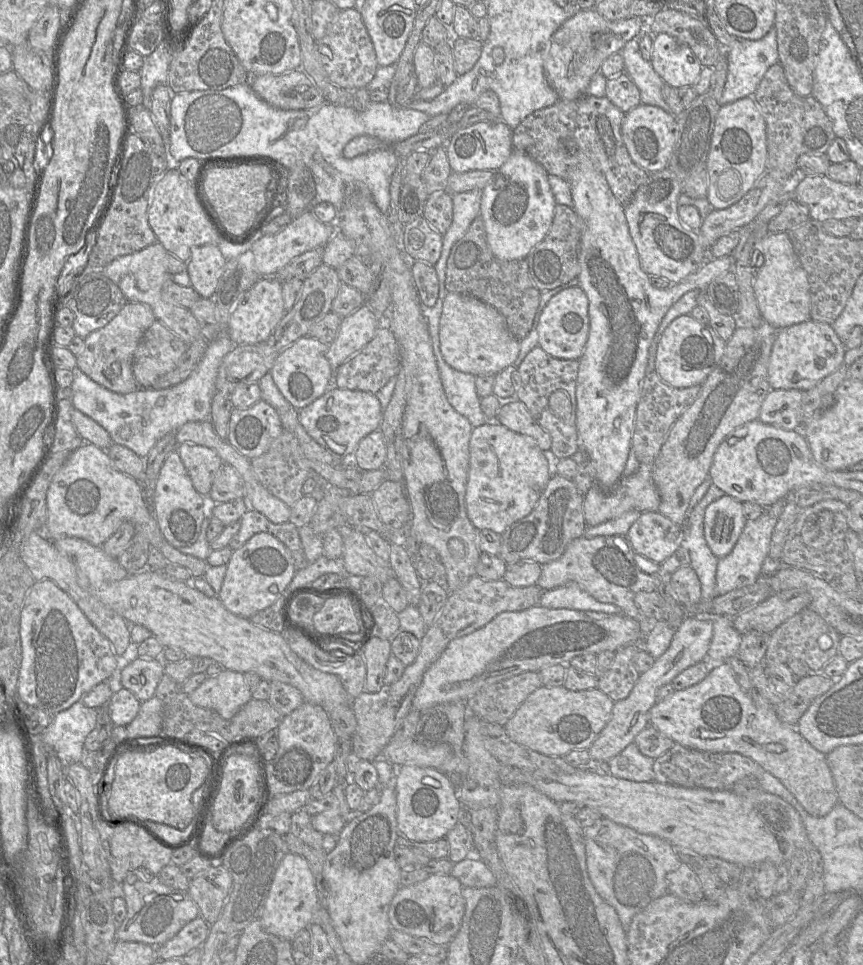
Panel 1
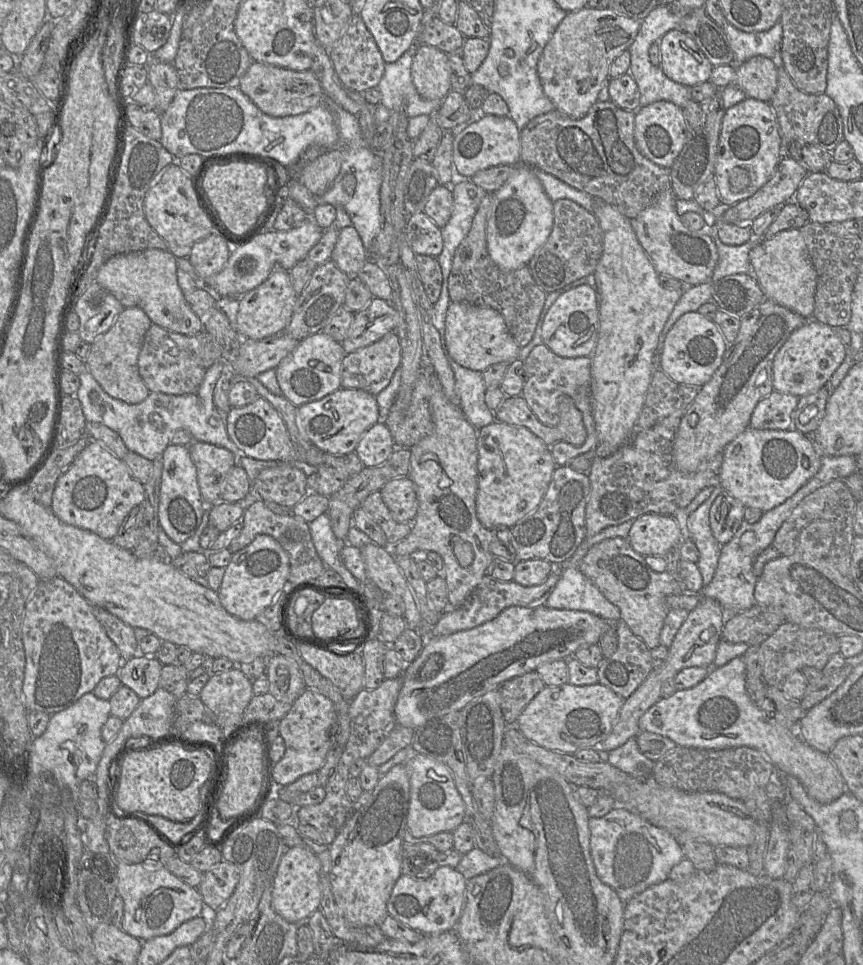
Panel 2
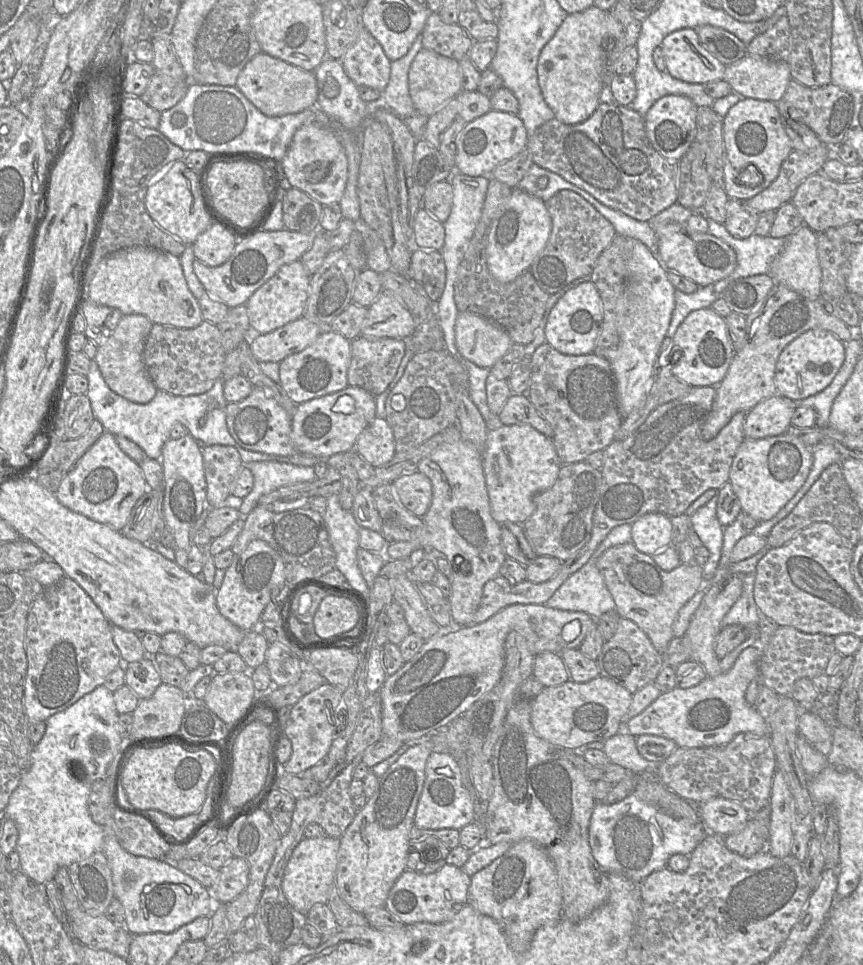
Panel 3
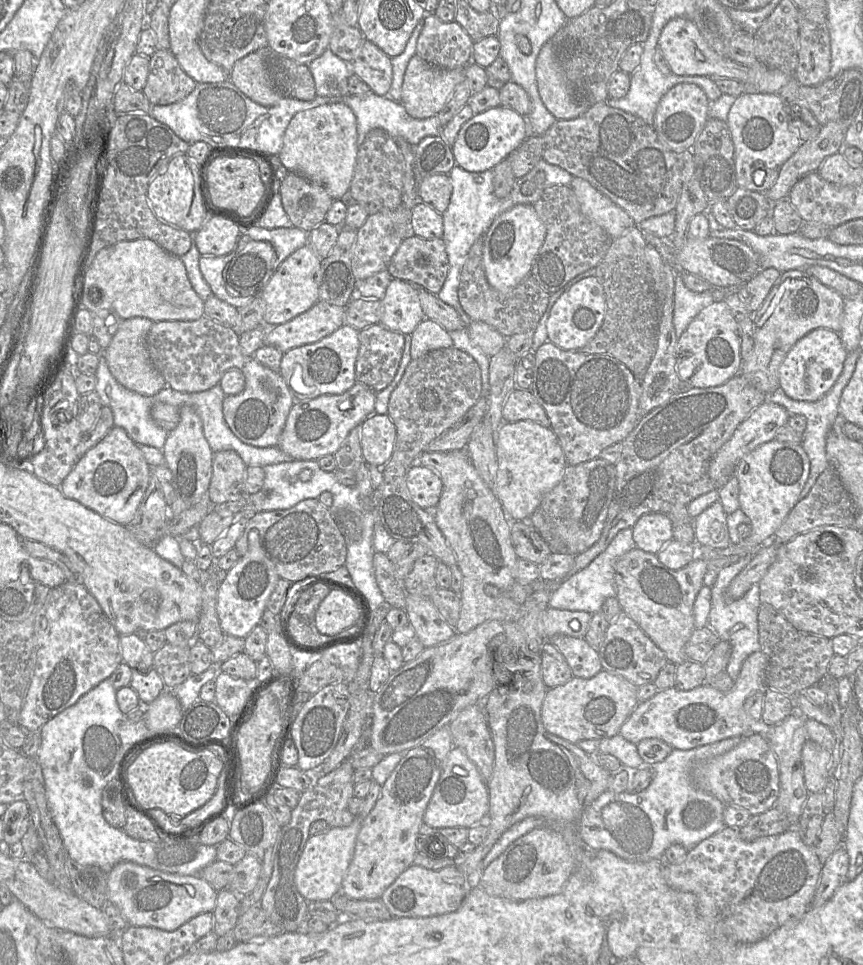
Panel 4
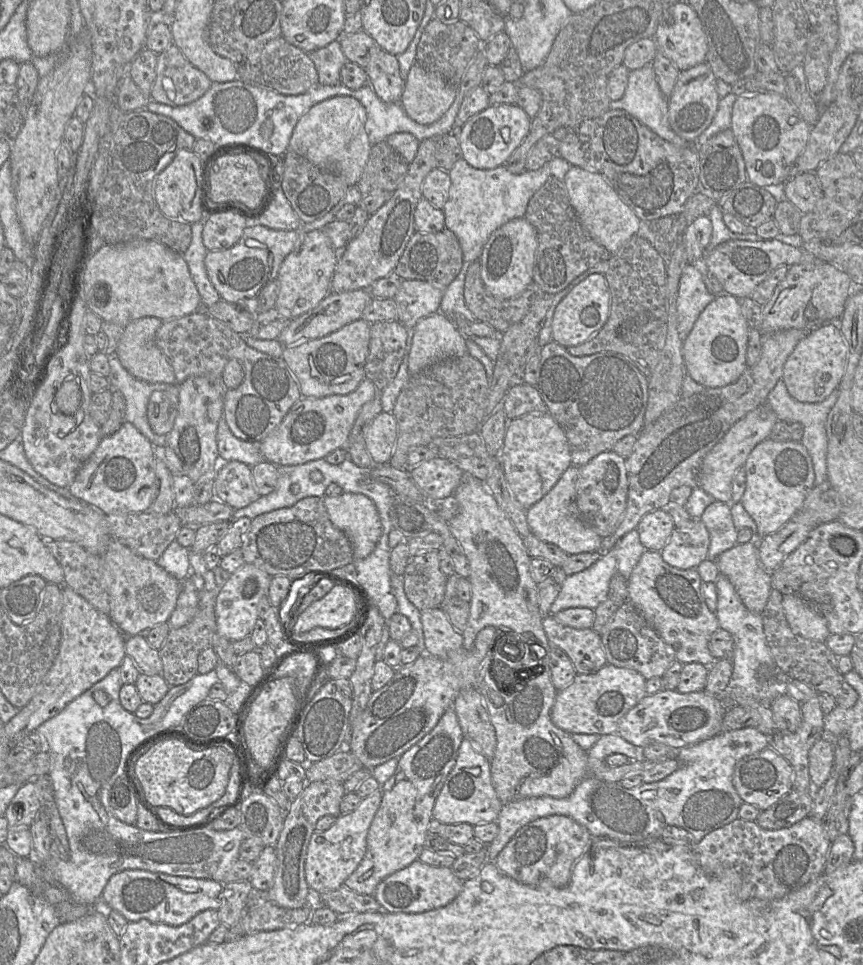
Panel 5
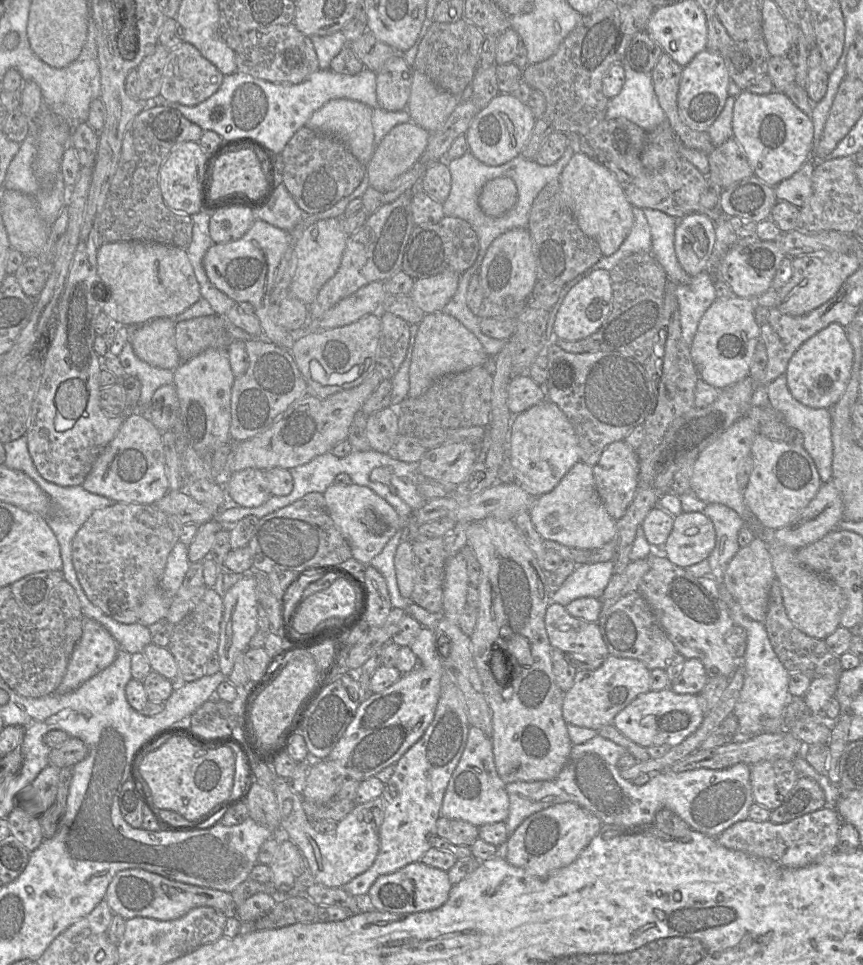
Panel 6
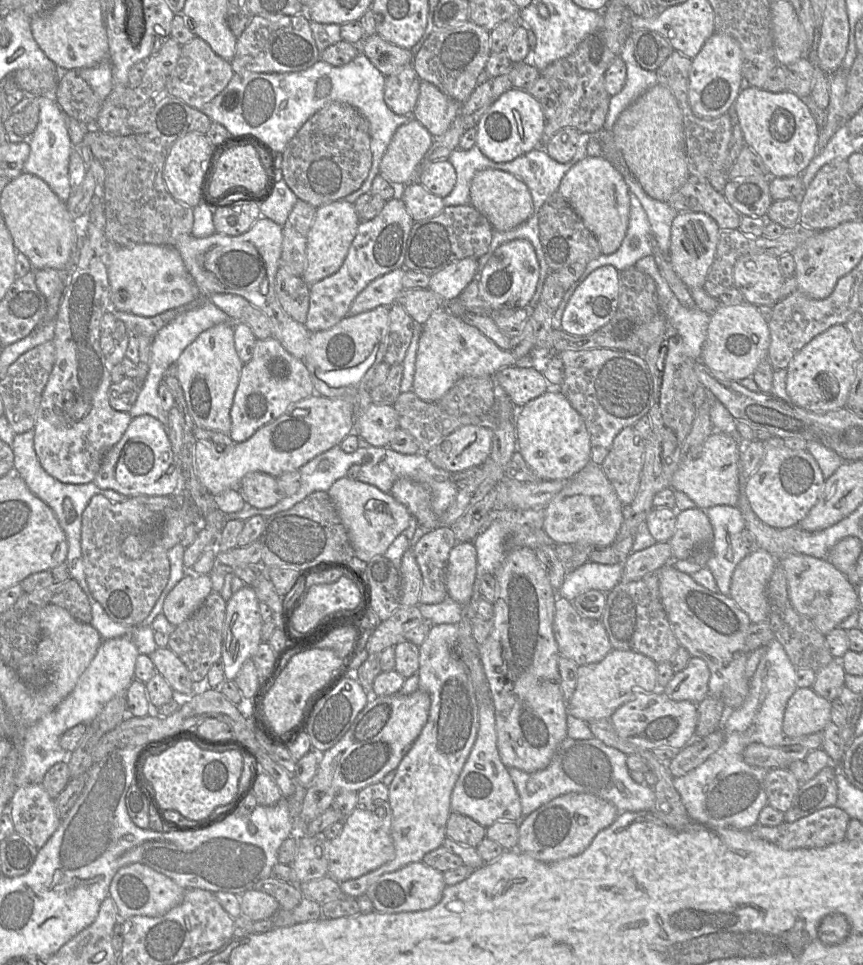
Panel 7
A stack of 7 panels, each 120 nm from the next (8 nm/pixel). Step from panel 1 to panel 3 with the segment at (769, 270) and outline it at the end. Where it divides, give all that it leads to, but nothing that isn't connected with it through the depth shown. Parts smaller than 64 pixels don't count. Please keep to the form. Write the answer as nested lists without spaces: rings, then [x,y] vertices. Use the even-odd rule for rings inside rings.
[[[804,224],[799,227],[773,259],[769,274],[775,283],[786,285],[806,299],[817,300],[822,282],[817,233]]]

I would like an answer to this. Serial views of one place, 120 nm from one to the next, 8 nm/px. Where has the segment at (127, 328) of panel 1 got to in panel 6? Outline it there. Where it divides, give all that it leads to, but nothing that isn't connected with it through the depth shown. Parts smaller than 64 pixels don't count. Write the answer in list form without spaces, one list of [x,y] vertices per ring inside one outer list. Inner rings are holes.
[[[156,318],[137,327],[128,327],[135,355],[154,367],[174,371],[180,365],[175,324],[172,318]]]

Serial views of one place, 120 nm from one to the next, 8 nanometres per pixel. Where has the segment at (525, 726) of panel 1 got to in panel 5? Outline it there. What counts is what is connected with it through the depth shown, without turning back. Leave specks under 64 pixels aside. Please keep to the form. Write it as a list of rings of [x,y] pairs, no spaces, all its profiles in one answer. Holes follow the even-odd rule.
[[[607,663],[593,674],[577,674],[571,684],[557,692],[551,720],[569,734],[615,734],[621,719],[647,695],[645,686],[646,679],[640,673]]]

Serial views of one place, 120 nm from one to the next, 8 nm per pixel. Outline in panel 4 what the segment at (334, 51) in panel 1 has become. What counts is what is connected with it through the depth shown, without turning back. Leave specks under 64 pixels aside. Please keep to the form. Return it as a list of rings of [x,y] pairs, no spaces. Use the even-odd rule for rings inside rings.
[[[364,41],[358,56],[350,63],[352,73],[360,77],[379,96],[388,96],[392,84],[392,62],[379,47]]]

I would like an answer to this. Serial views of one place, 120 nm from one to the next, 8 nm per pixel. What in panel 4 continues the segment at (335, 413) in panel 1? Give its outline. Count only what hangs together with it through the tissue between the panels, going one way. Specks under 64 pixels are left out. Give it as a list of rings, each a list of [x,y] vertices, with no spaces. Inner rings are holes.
[[[357,382],[342,394],[322,394],[309,400],[295,400],[286,419],[278,447],[289,454],[294,460],[317,460],[322,456],[334,454],[345,441],[349,432],[362,424],[371,414],[375,413],[376,392],[368,385]],[[346,399],[352,401],[352,408],[340,410],[338,404]]]

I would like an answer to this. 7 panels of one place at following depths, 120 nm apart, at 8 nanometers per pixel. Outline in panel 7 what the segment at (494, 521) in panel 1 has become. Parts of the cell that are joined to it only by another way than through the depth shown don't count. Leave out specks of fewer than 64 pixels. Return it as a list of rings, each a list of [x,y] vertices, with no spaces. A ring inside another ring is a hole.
[[[546,391],[523,407],[514,405],[514,413],[517,451],[520,452],[538,480],[568,480],[590,462],[590,436],[584,420],[561,392]]]

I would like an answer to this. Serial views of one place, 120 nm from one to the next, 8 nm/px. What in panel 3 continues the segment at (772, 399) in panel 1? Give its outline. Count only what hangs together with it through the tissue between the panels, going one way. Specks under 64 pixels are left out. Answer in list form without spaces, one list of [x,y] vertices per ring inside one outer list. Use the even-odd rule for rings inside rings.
[[[780,394],[762,400],[746,414],[744,437],[761,439],[786,433],[795,409],[794,401]]]

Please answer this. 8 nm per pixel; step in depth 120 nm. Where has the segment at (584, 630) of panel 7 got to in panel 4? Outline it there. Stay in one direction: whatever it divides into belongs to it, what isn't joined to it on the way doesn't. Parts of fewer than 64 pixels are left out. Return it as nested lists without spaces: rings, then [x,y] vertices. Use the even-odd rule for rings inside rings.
[[[555,635],[549,640],[563,655],[573,677],[589,679],[602,670],[599,653],[583,638]]]

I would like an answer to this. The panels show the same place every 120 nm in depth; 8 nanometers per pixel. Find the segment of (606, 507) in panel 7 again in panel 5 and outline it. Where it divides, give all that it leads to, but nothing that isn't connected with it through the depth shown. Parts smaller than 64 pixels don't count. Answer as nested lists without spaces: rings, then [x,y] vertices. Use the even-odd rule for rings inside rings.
[[[571,465],[553,488],[527,510],[527,523],[538,539],[552,543],[568,555],[600,551],[602,538],[577,513],[575,506],[575,484],[579,466]]]

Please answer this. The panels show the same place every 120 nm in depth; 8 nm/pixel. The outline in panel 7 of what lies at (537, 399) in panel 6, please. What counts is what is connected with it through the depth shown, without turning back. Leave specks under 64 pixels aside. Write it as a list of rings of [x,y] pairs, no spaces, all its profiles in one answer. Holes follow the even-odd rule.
[[[503,367],[495,373],[495,381],[506,391],[515,407],[523,407],[546,392],[543,373],[533,367]]]

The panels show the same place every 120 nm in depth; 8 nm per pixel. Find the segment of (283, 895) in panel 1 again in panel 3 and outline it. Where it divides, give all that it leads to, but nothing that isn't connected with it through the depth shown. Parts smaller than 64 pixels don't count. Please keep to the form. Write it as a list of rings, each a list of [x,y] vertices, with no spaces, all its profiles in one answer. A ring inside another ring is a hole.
[[[329,836],[303,838],[294,849],[284,871],[282,889],[289,903],[299,912],[307,912],[315,904],[328,901],[330,887],[335,880],[340,839]]]

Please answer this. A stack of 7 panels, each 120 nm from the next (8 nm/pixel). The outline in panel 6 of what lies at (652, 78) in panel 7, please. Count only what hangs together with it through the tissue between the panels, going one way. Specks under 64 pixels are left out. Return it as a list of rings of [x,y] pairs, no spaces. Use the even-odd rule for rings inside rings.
[[[625,59],[621,63],[625,82],[620,93],[609,100],[606,118],[625,118],[649,133],[667,120],[654,90],[652,74],[635,71]]]

